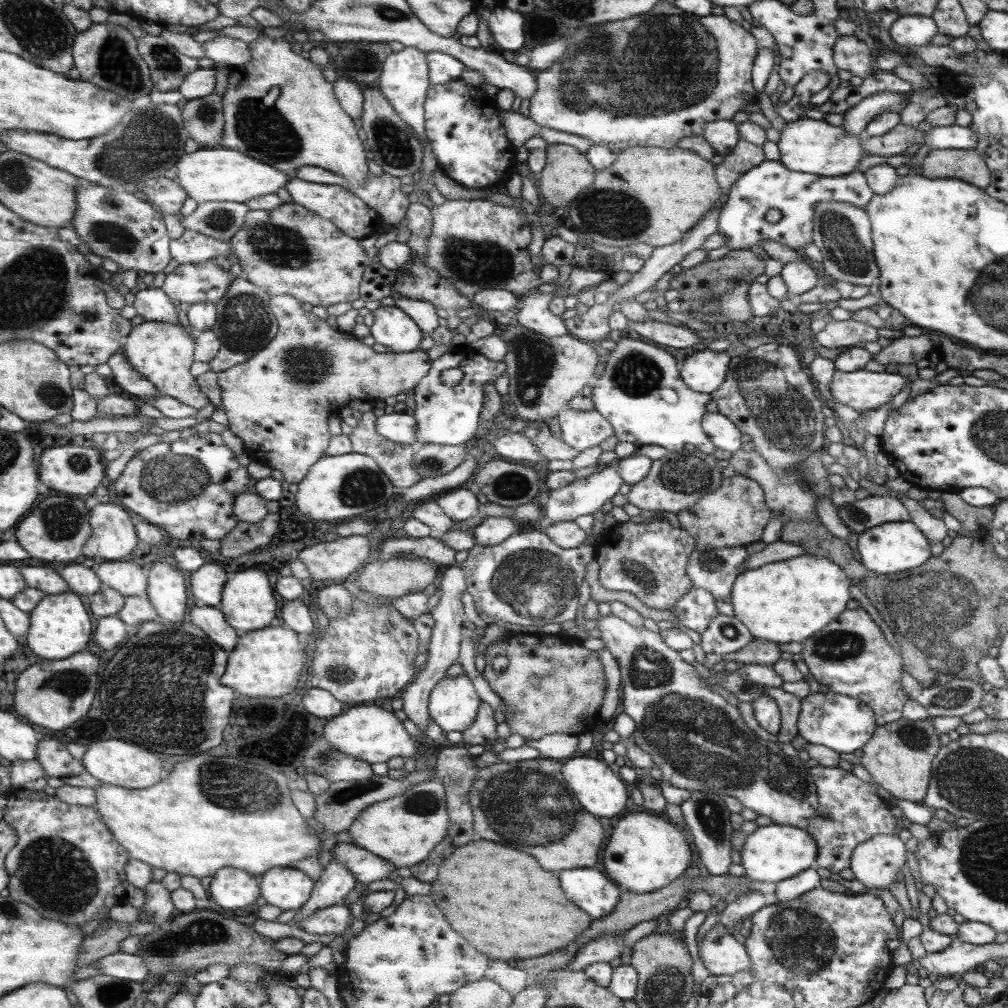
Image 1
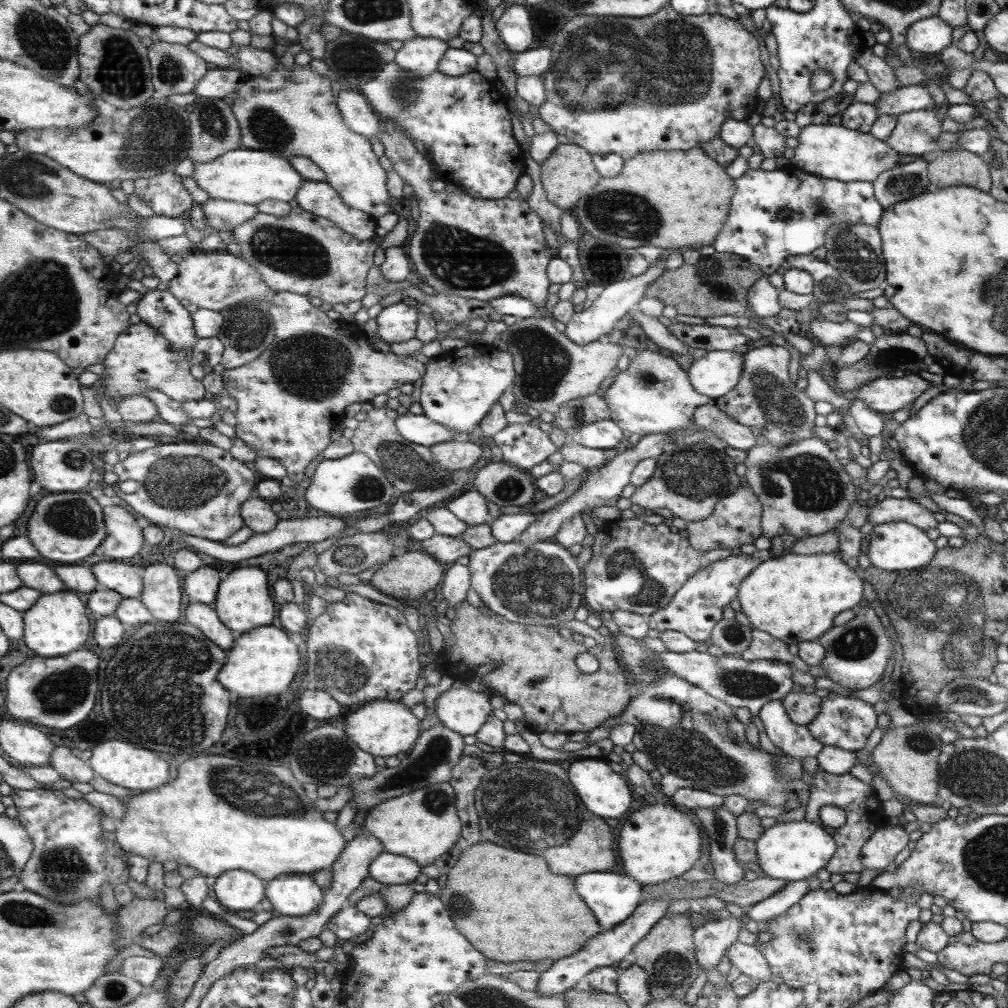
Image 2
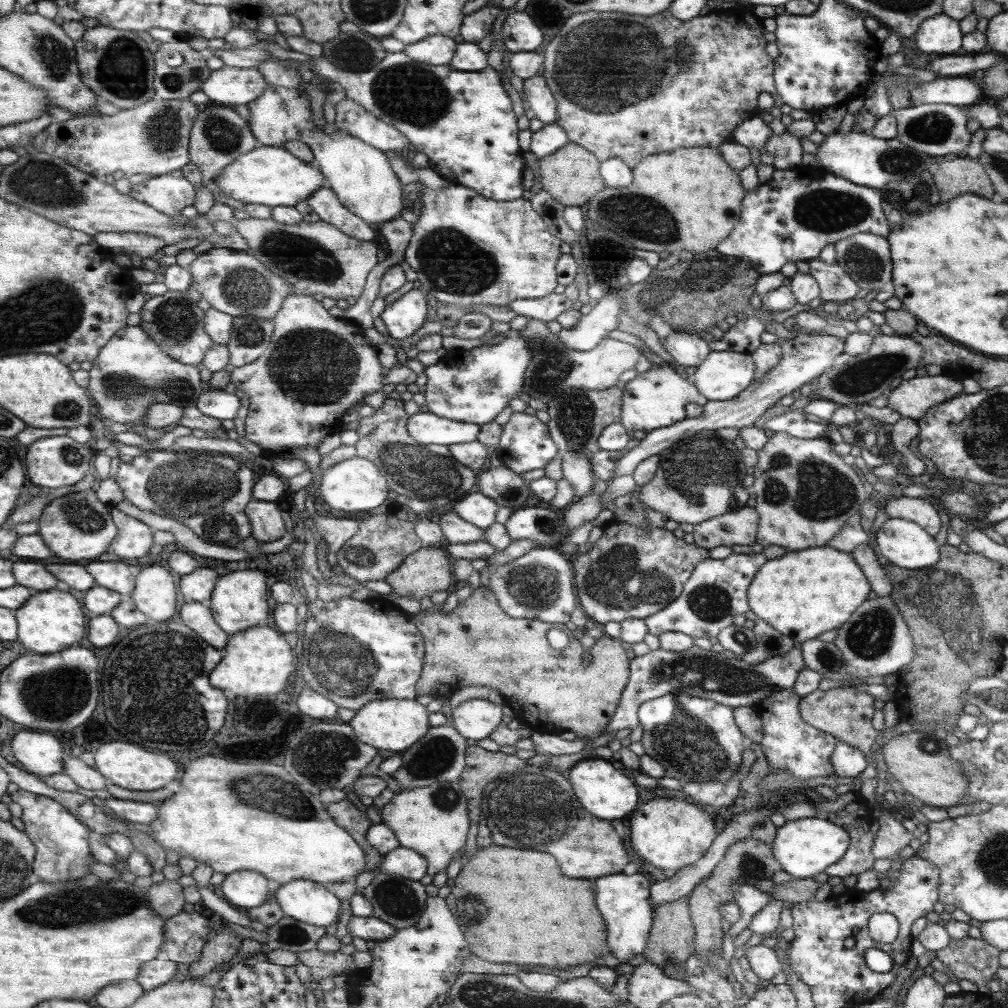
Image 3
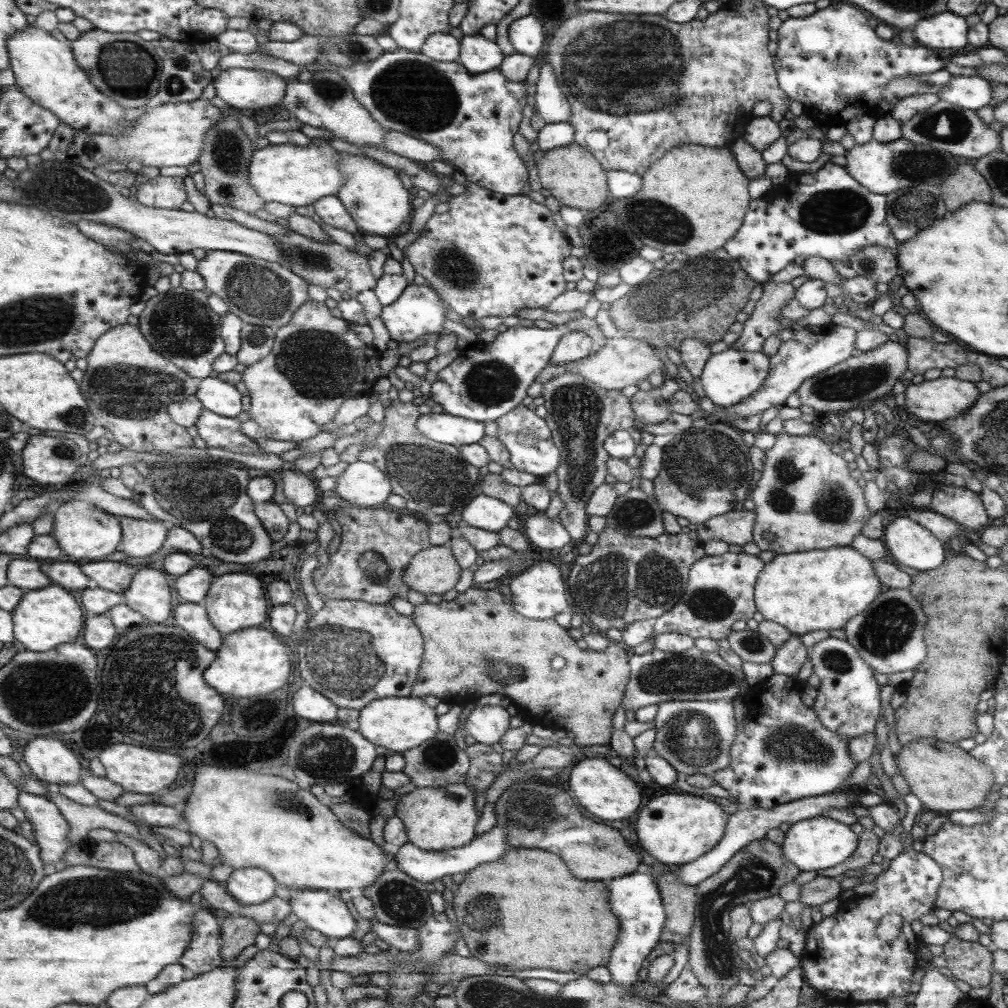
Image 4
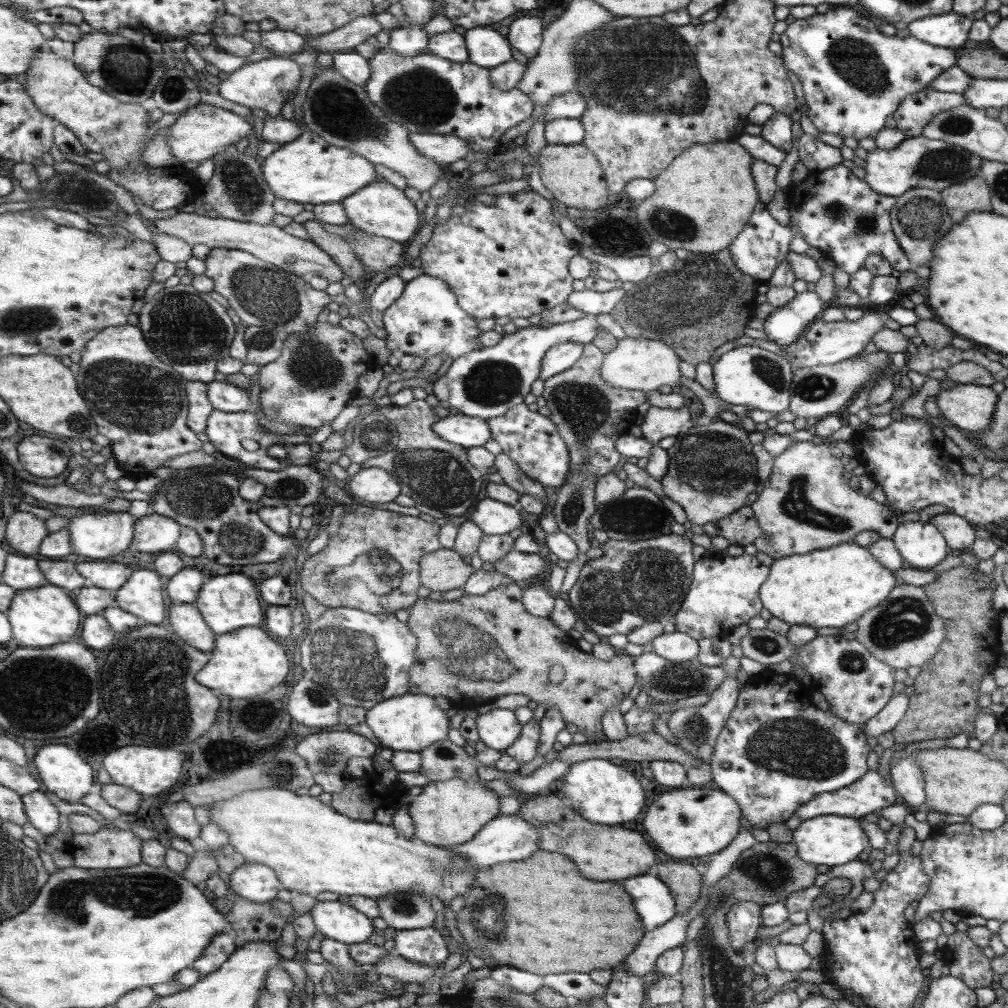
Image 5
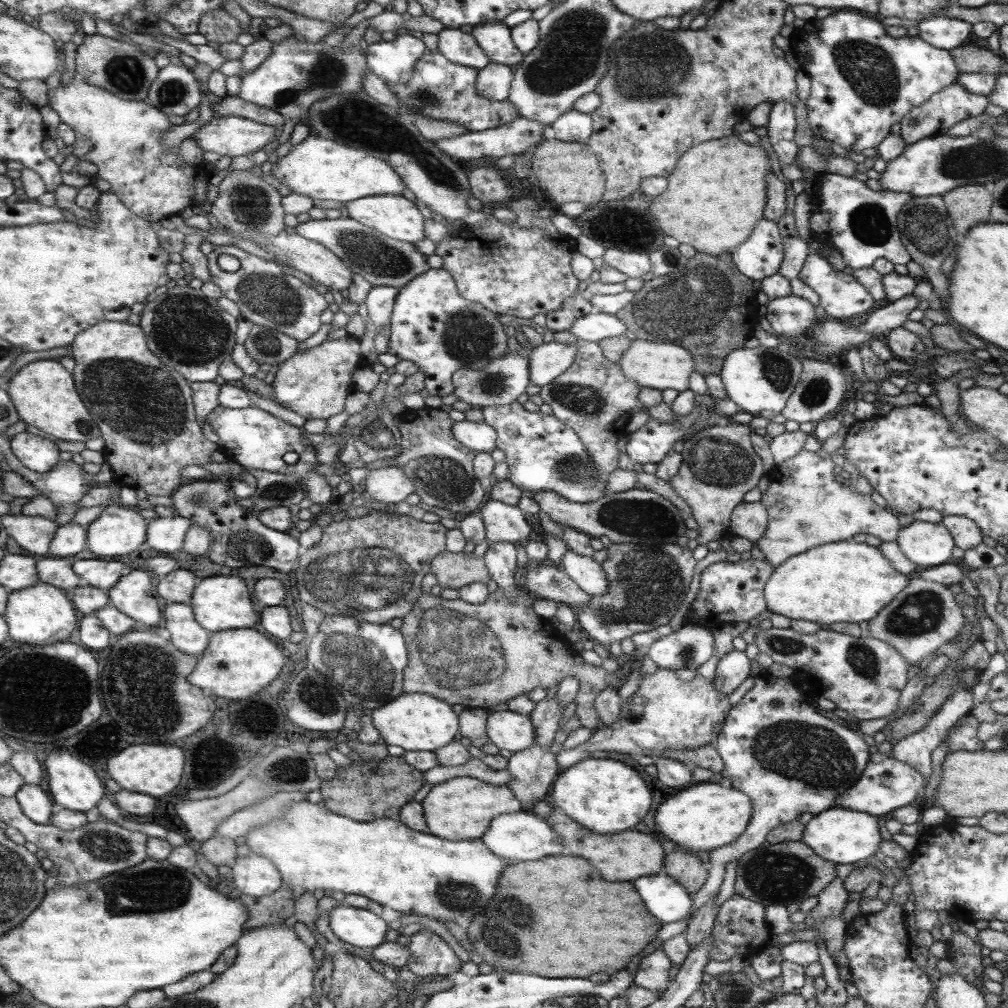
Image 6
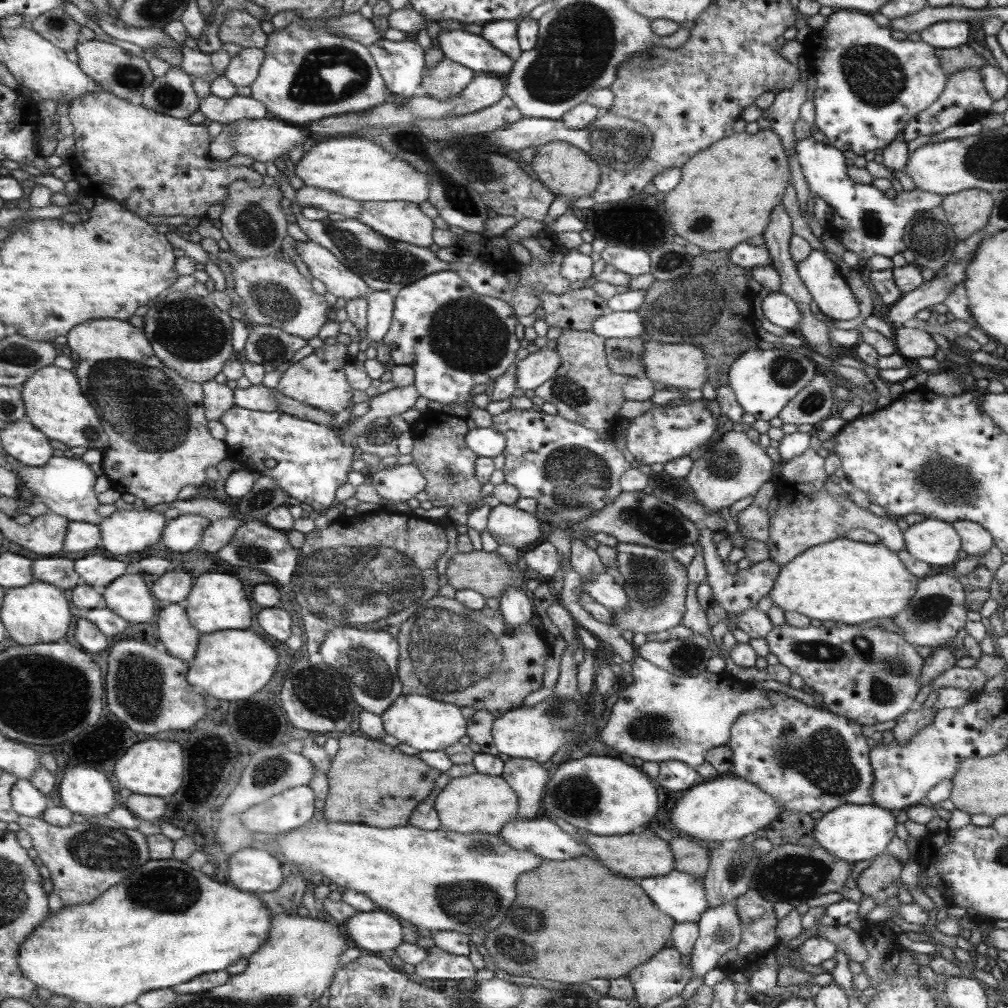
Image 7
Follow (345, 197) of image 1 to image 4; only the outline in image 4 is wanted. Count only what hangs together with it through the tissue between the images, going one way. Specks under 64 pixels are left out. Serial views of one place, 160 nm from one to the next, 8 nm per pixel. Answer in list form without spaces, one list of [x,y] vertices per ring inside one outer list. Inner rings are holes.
[[[337,195],[322,198],[313,206],[316,214],[325,224],[345,230],[356,238],[363,233],[358,222],[351,216],[351,213]]]

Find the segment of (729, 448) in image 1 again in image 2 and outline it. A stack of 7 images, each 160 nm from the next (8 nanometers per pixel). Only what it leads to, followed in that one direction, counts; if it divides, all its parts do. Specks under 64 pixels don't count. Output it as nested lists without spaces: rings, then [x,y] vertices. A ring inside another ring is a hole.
[[[713,403],[695,409],[693,423],[705,433],[718,434],[719,440],[725,442],[729,448],[746,451],[755,445],[755,437],[750,428],[735,422]]]

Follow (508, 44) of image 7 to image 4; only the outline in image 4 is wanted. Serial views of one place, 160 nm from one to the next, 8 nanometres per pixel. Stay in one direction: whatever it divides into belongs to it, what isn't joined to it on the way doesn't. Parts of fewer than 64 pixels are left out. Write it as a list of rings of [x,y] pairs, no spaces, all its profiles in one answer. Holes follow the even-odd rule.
[[[482,34],[461,37],[458,63],[467,70],[467,73],[480,74],[498,69],[503,58],[496,42],[486,40]]]

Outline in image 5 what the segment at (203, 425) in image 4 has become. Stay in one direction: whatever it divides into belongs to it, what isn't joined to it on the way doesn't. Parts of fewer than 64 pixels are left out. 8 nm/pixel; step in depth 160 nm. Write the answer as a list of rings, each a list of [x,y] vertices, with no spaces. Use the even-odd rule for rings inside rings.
[[[214,410],[208,418],[208,425],[205,429],[205,433],[208,436],[208,440],[214,445],[214,448],[218,452],[222,453],[224,456],[235,458],[249,467],[275,471],[287,468],[287,466],[290,465],[290,460],[286,457],[283,459],[271,457],[269,448],[278,444],[289,449],[297,444],[284,443],[281,439],[277,439],[275,435],[271,435],[271,433],[275,432],[270,432],[268,428],[266,428],[267,426],[261,425],[264,419],[259,419],[258,417],[258,415],[251,413],[251,411],[231,413]],[[245,438],[256,441],[259,444],[259,449],[256,451],[245,450],[245,448],[243,448],[243,440],[245,440]]]

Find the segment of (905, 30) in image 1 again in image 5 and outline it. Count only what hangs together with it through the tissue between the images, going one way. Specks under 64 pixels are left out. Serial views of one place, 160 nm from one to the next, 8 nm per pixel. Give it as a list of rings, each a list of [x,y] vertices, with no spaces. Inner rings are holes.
[[[943,14],[943,16],[927,16],[923,20],[914,20],[907,26],[911,36],[926,44],[938,48],[957,49],[967,42],[967,32],[970,32],[971,22],[959,14]]]

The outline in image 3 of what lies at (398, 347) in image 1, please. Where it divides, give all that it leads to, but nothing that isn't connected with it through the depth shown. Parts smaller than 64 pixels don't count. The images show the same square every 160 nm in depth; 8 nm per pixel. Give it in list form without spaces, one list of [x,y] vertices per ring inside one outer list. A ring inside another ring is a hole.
[[[412,288],[390,305],[385,306],[379,316],[392,338],[403,340],[426,322],[426,312],[425,293],[421,288]]]

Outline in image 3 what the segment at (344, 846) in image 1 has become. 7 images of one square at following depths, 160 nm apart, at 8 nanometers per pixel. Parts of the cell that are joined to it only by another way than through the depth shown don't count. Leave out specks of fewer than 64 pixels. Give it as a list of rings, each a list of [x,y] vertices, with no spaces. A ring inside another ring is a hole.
[[[399,846],[383,856],[381,872],[417,882],[426,874],[426,860],[415,851]]]

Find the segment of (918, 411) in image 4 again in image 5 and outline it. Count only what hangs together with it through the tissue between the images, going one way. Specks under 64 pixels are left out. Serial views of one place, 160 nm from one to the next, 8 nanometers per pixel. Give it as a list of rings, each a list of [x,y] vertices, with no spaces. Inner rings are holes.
[[[955,383],[952,388],[940,388],[932,397],[952,426],[976,433],[990,426],[998,395],[988,386]]]

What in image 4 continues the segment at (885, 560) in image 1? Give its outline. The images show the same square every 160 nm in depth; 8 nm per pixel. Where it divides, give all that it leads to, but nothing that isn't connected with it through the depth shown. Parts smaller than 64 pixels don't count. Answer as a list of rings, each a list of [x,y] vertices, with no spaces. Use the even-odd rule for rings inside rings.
[[[897,517],[884,526],[881,541],[891,559],[916,571],[934,571],[943,562],[938,538],[907,517]]]

